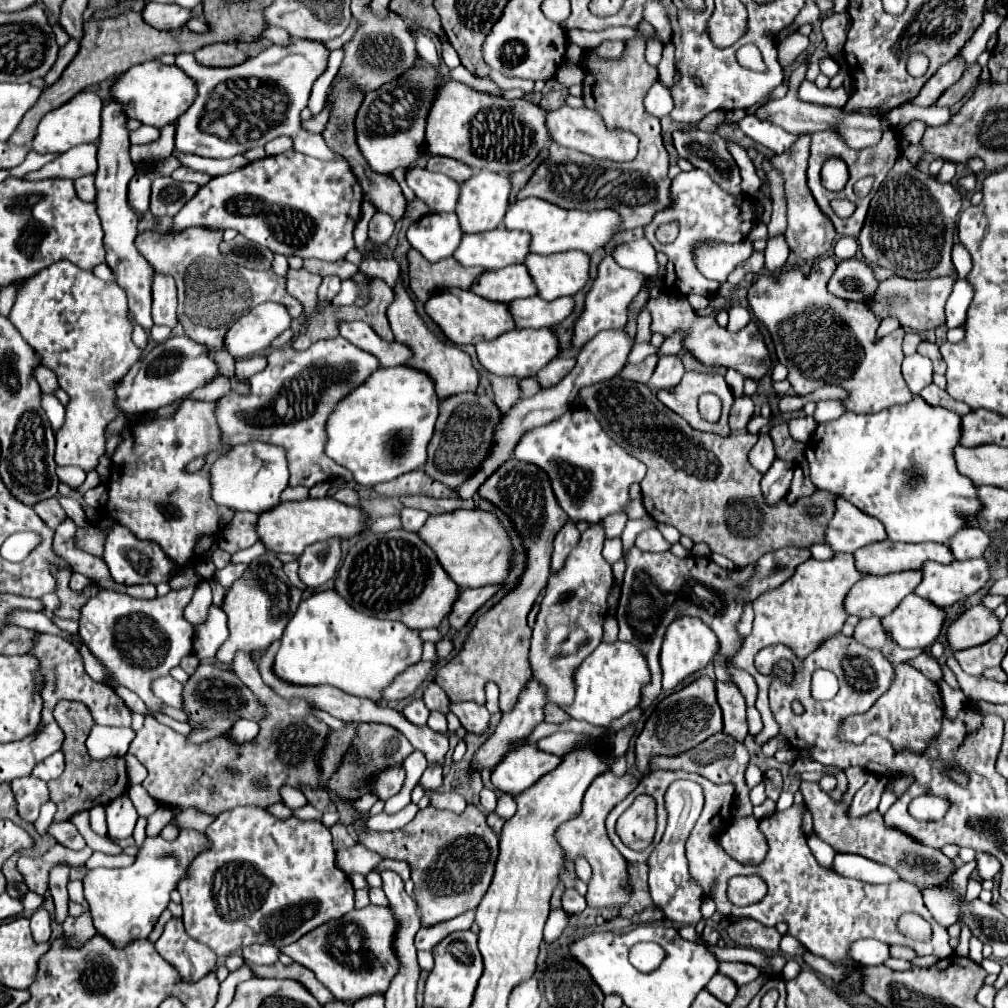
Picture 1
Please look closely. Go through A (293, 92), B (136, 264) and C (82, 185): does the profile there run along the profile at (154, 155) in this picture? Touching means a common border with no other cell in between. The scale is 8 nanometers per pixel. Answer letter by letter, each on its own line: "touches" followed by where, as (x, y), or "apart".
A: touches (174, 135)
B: touches (131, 158)
C: apart

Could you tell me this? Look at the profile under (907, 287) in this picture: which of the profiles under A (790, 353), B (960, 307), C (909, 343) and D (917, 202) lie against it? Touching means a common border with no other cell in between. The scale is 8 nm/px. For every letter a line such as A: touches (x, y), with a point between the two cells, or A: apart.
A: touches (872, 312)
B: touches (946, 301)
C: touches (915, 332)
D: touches (923, 278)

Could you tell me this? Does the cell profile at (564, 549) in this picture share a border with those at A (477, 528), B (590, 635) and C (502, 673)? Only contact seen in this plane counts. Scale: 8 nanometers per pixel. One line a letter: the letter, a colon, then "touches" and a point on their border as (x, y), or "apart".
A: apart
B: touches (567, 555)
C: touches (552, 544)

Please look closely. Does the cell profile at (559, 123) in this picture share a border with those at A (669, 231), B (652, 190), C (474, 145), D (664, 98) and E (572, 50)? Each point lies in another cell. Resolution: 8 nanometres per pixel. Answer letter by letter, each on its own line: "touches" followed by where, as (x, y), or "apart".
A: apart
B: touches (608, 127)
C: touches (547, 128)
D: apart
E: apart

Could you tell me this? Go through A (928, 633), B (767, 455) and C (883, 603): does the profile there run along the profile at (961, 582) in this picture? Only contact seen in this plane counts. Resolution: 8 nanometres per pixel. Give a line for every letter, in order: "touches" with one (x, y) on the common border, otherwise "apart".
A: touches (929, 600)
B: apart
C: touches (920, 581)

